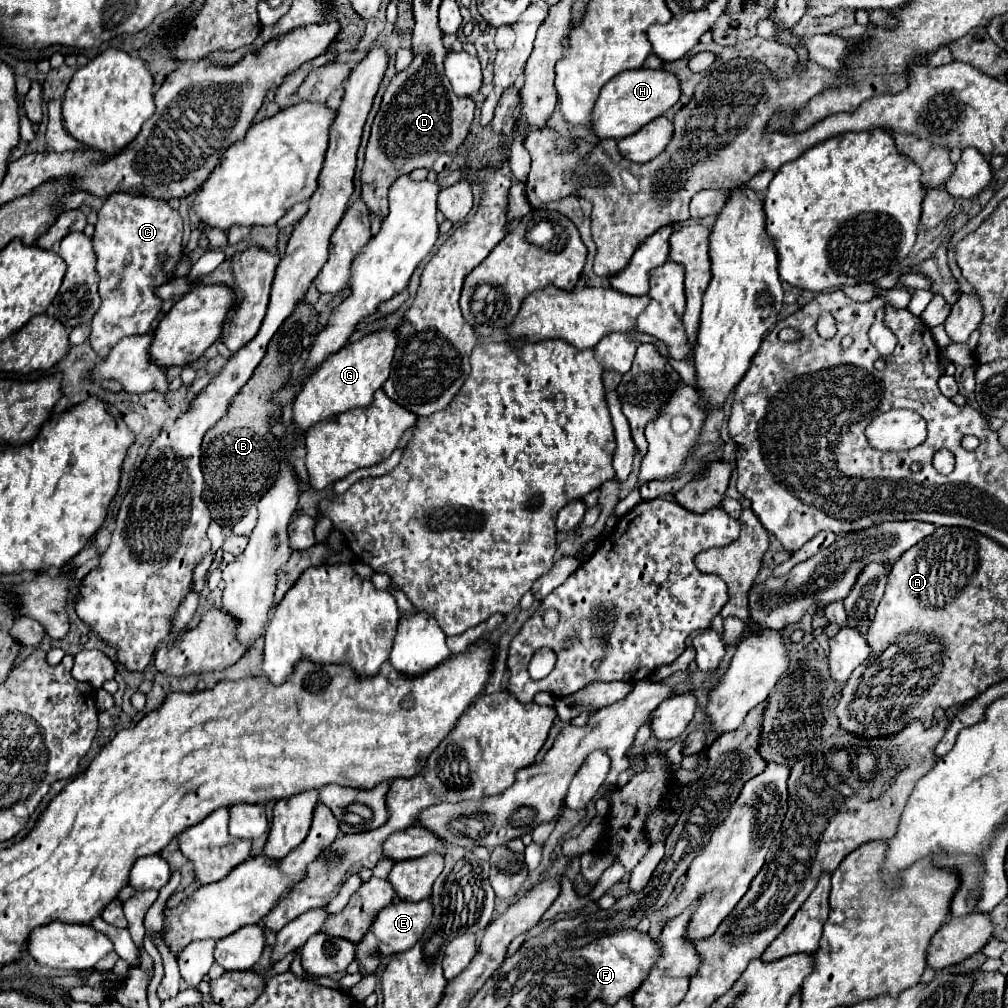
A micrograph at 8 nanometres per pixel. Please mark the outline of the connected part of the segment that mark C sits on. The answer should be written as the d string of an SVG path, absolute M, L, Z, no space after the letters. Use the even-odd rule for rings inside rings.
M112 193L102 209L98 211L96 233L94 233L94 251L96 251L96 271L100 275L98 293L102 305L94 319L90 321L90 345L100 359L112 351L112 347L130 335L148 333L152 321L162 309L162 299L156 295L156 289L168 283L180 265L182 257L182 219L176 209L164 199L148 195L130 195L130 193ZM160 255L166 255L166 261L160 261Z

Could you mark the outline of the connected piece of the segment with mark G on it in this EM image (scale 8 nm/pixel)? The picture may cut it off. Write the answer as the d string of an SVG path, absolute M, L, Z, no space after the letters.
M376 331L370 333L356 343L342 347L338 353L328 357L304 383L302 391L296 395L292 405L292 423L296 427L296 439L306 435L306 431L324 421L338 417L350 409L370 407L374 399L374 391L384 385L390 373L390 363L396 349L396 333L394 331Z

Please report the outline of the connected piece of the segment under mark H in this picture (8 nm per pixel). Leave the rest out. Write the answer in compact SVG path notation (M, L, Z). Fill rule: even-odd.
M634 69L634 71L624 71L616 75L612 81L608 81L602 91L600 99L596 101L594 107L594 133L600 139L614 137L614 139L624 139L636 131L640 131L646 123L652 119L664 115L672 105L678 103L682 95L680 89L680 79L676 73L666 71L666 69Z

